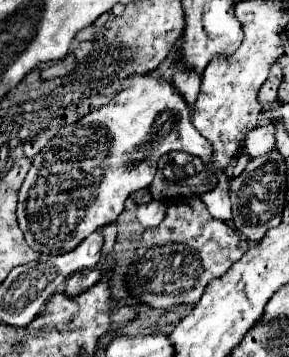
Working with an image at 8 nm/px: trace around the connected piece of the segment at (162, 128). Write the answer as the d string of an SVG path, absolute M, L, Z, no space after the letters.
M151 75L127 77L127 89L117 93L113 101L91 111L77 123L65 125L35 157L23 187L19 189L17 219L25 233L25 241L39 253L59 255L75 249L87 235L113 223L125 209L125 201L137 189L149 187L157 163L171 151L185 151L209 163L213 157L211 143L193 127L191 111L171 83L153 79Z

